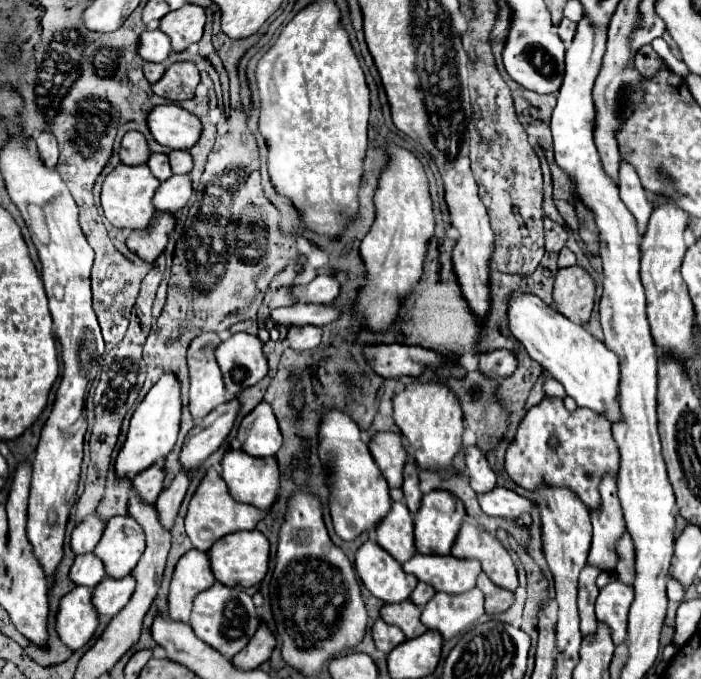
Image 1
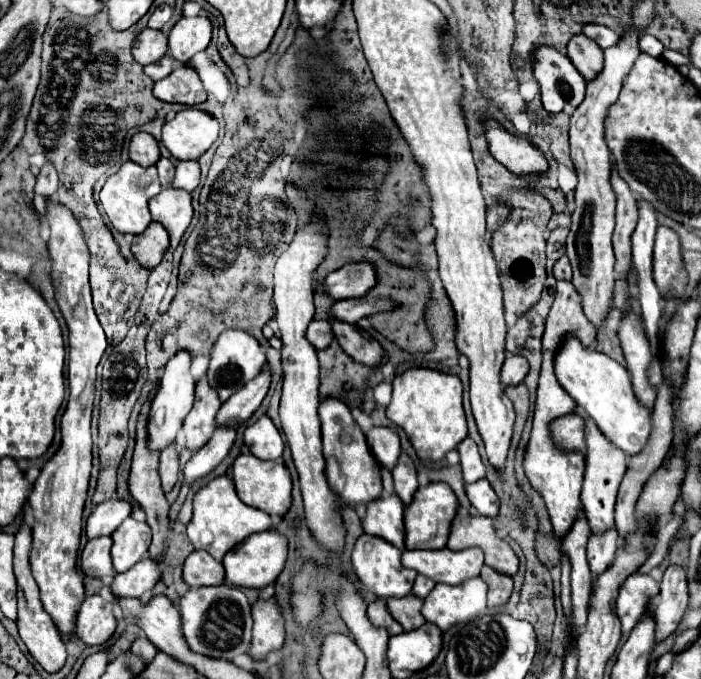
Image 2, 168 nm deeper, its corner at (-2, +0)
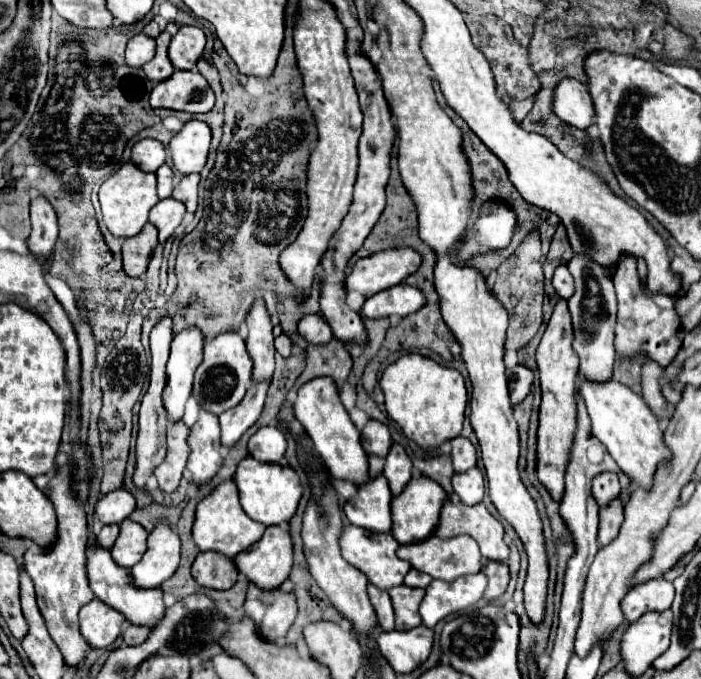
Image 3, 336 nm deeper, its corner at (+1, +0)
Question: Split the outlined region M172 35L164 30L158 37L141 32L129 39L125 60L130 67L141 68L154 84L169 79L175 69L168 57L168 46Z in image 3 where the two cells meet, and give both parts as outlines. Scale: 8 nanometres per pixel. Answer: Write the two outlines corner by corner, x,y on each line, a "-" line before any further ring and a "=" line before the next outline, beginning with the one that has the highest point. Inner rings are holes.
166,30
162,31
158,37
155,37
157,49
154,58
141,67
146,77
154,84
158,84
164,79
169,79
170,75
175,71
168,57
168,46
171,38
172,35
=
141,32
129,39
125,50
125,60
130,67
141,68
154,58
157,44
153,37

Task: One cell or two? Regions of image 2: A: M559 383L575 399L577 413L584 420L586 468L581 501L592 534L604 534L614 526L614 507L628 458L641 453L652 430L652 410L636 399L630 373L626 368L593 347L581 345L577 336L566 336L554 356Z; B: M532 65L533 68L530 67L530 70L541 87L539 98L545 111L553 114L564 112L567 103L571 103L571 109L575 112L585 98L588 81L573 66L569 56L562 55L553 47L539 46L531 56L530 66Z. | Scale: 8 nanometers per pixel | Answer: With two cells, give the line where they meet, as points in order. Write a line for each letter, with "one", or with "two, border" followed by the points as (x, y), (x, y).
A: two, border (578, 409), (581, 407), (600, 431), (628, 457)
B: one

